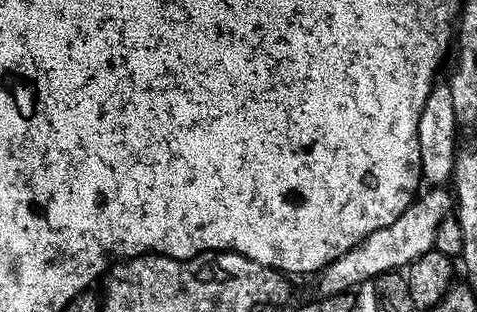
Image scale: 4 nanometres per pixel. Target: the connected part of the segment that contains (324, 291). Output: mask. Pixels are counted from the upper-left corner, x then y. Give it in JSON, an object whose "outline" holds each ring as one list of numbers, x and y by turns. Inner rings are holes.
{"outline":[[433,185,425,190,414,198,411,205,407,205,407,209,403,209,403,213,399,213,399,217,395,217,395,221,391,221,391,225,383,225,375,229,375,233,359,241,359,245,355,245,335,261,326,263,320,268,318,275,321,276,317,279,316,294,318,296,344,295,352,292,354,290,352,287,356,283,367,282,368,284,381,274,401,271,408,268,409,264,419,257,423,257,423,253,433,250,435,229,439,229,439,221,450,218,455,207,455,199,441,185]]}

